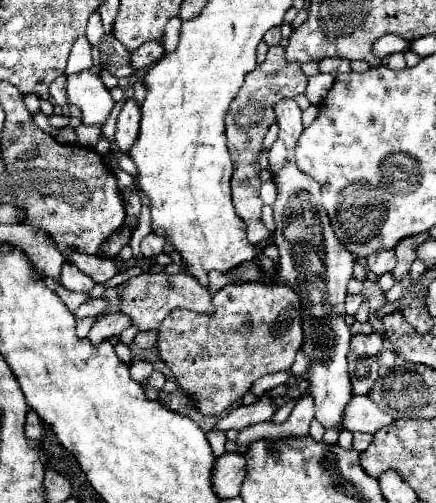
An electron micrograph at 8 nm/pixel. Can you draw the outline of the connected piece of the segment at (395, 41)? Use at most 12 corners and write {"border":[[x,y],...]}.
{"border":[[383,35],[375,53],[387,57],[403,53],[407,43],[399,35]]}

